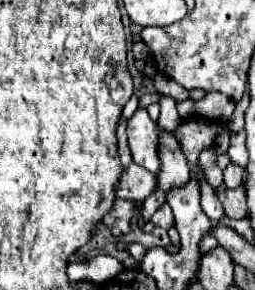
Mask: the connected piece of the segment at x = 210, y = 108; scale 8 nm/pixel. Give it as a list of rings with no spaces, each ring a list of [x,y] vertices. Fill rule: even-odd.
[[[207,93],[201,101],[195,101],[195,113],[213,117],[217,121],[227,121],[235,109],[235,101],[221,93]],[[229,105],[229,107],[227,107]]]

